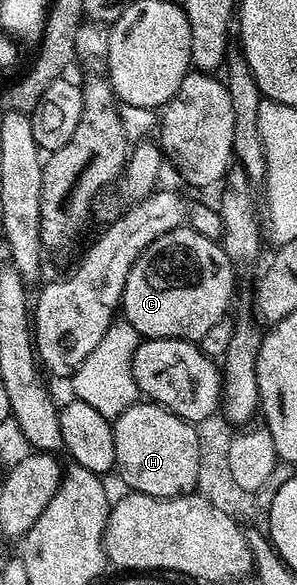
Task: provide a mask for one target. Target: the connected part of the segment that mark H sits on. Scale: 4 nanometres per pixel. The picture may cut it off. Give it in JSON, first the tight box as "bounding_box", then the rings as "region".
{"bounding_box":[113,401,200,499],"region":[[[139,401],[129,407],[119,419],[113,420],[114,444],[116,445],[116,471],[122,474],[131,492],[151,495],[157,499],[174,499],[177,495],[191,494],[197,485],[197,470],[200,469],[200,446],[195,424],[176,417],[157,403]]]}

